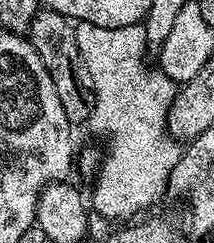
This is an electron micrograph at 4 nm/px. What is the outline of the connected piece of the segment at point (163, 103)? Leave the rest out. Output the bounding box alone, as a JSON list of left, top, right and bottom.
[74,23,180,219]

